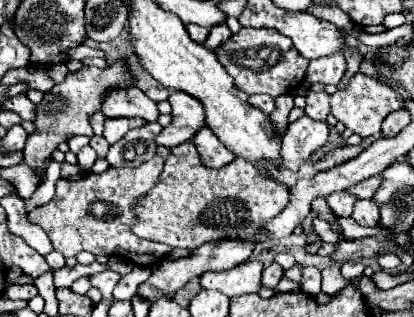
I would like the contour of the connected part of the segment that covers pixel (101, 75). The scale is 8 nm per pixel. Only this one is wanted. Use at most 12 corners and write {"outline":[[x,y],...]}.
{"outline":[[124,60],[68,72],[36,104],[24,162],[42,170],[58,144],[94,136],[112,86],[136,78]]}

